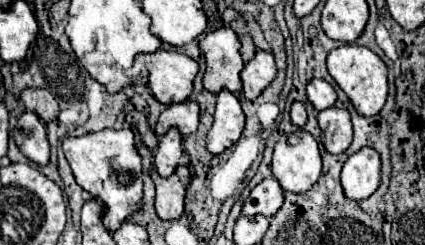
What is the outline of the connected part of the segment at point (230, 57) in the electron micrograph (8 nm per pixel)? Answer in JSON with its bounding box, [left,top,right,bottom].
[199,26,245,94]

